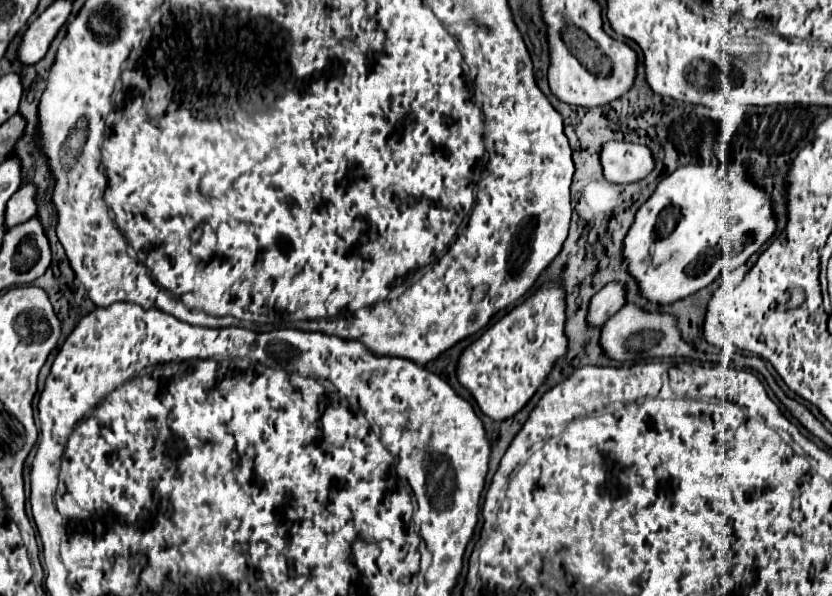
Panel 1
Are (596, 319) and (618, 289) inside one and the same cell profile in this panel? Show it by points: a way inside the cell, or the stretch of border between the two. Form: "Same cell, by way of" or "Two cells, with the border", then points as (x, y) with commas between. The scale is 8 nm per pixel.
Same cell, by way of (606, 304)

